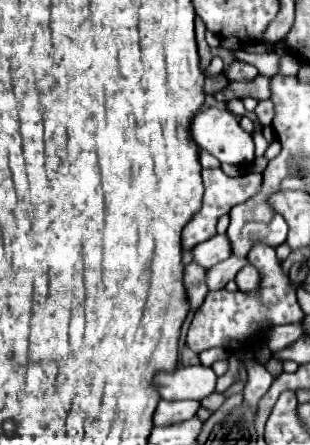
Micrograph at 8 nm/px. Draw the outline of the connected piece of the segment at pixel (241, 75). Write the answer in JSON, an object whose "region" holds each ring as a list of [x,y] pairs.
{"region":[[[233,61],[227,69],[227,79],[229,81],[253,81],[257,77],[257,69],[253,65],[241,63],[241,61]]]}

